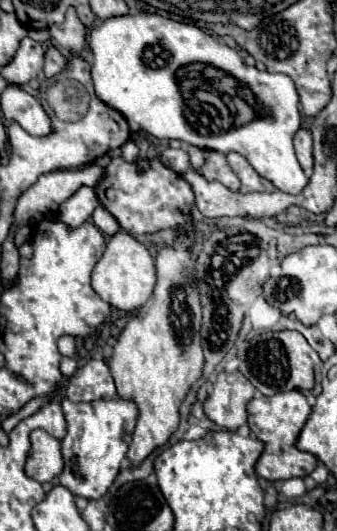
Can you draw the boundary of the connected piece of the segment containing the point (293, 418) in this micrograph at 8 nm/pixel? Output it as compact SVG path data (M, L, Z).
M285 391L277 393L273 397L263 397L257 395L247 403L247 413L249 413L249 427L251 433L263 441L265 449L255 463L255 473L267 481L281 481L281 479L291 479L291 477L305 477L317 467L317 457L305 451L299 451L295 447L295 441L299 437L301 427L305 425L311 407L301 391Z

